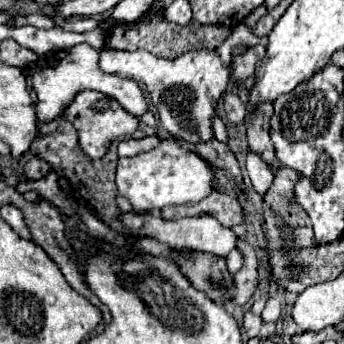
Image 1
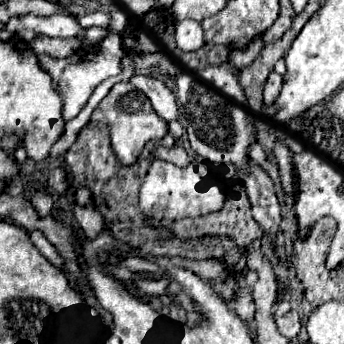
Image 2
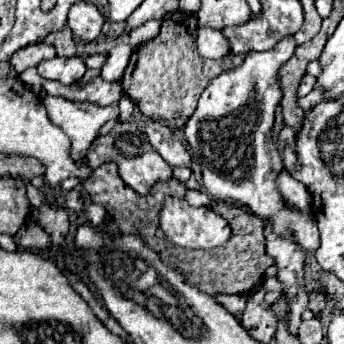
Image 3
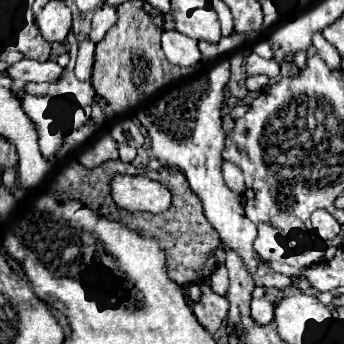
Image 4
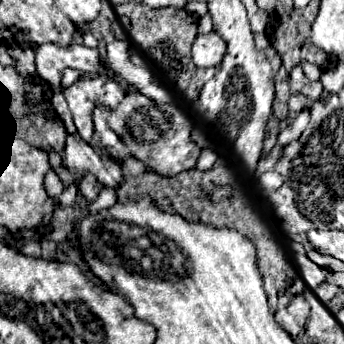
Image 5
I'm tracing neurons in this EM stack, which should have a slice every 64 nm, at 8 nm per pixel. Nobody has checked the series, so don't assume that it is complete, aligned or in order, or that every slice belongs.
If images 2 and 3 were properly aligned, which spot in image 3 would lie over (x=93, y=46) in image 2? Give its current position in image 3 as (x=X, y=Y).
(x=98, y=86)

